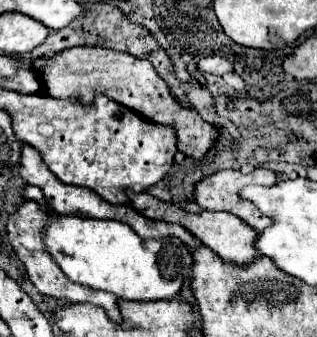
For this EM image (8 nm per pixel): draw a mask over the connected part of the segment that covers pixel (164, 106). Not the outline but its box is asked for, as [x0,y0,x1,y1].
[30,46,218,160]

